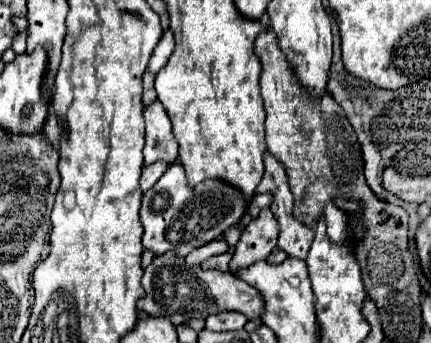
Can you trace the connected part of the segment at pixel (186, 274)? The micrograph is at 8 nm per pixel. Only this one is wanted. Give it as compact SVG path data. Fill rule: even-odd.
M176 252L154 256L152 264L144 270L142 286L146 294L138 300L138 310L150 316L166 316L174 326L188 322L190 318L206 318L222 310L238 310L244 312L248 320L258 320L264 308L260 292L256 292L250 284L236 280L230 272L202 270L198 264L188 266L184 258L176 256Z

